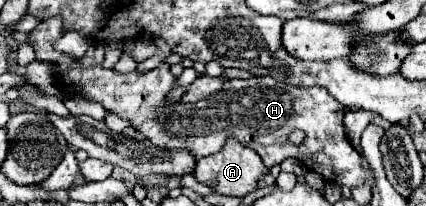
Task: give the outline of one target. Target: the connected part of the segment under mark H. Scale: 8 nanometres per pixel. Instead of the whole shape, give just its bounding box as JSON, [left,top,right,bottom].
[28,16,364,188]

